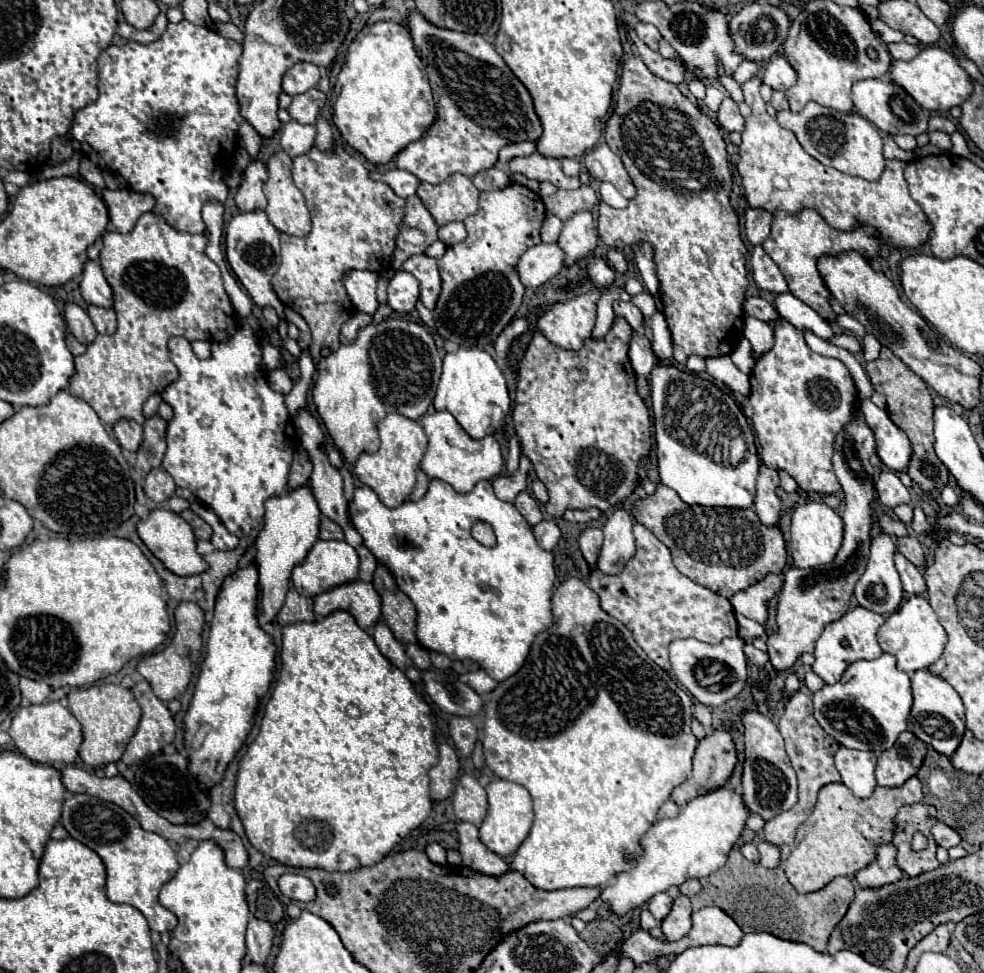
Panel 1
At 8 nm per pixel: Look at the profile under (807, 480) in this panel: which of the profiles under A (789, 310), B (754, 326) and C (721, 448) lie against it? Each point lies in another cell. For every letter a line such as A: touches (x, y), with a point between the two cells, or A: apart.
A: touches (792, 324)
B: touches (773, 343)
C: touches (753, 432)

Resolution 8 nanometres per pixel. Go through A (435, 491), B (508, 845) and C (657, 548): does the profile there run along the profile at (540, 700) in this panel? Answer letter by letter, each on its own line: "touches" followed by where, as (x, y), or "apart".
A: touches (537, 635)
B: touches (532, 808)
C: touches (626, 628)

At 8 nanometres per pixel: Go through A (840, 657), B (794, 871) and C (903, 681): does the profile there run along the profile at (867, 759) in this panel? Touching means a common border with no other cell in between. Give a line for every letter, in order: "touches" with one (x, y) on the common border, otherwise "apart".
A: apart
B: touches (855, 794)
C: touches (859, 749)

